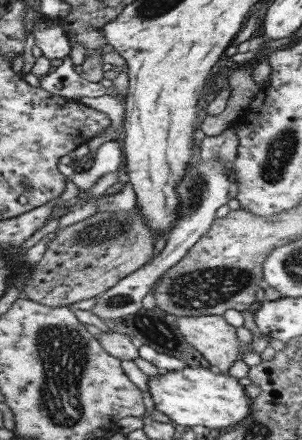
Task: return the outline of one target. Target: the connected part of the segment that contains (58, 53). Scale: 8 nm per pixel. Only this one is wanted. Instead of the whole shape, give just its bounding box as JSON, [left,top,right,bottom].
[32,17,71,61]

